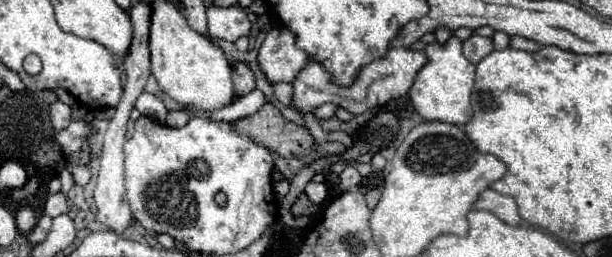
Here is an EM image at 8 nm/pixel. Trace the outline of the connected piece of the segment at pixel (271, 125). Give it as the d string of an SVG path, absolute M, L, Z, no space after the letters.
M265 103L255 115L235 121L233 127L281 157L303 157L315 147L309 129L285 119L273 103Z

